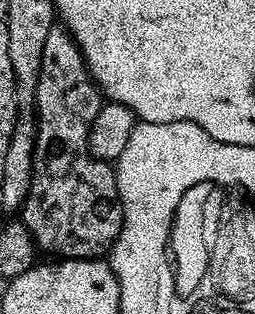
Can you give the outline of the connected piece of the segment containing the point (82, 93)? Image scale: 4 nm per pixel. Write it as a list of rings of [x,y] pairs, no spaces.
[[[54,26],[51,34],[47,34],[47,43],[43,45],[43,66],[39,66],[39,82],[37,83],[37,137],[35,138],[35,154],[33,155],[33,169],[31,170],[31,190],[27,194],[27,198],[19,209],[19,219],[21,223],[27,226],[27,230],[31,234],[34,245],[38,249],[41,248],[45,252],[50,252],[50,257],[60,258],[63,260],[92,260],[101,258],[112,249],[113,244],[119,238],[121,227],[123,226],[123,210],[117,206],[113,208],[113,212],[105,212],[105,192],[109,194],[117,191],[117,174],[114,165],[108,160],[97,160],[89,153],[89,131],[95,122],[95,118],[99,114],[103,103],[100,88],[90,76],[88,68],[85,67],[85,60],[81,56],[81,49],[72,38],[72,35],[64,27]]]

